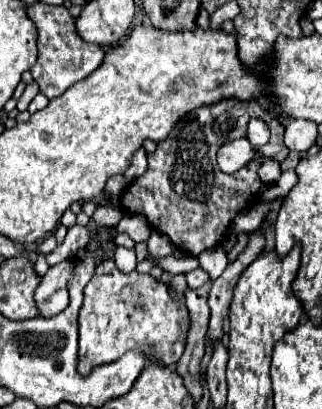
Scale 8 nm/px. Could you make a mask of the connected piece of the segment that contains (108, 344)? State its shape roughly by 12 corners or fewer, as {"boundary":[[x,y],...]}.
{"boundary":[[103,261],[83,289],[77,373],[131,349],[173,365],[189,313]]}

